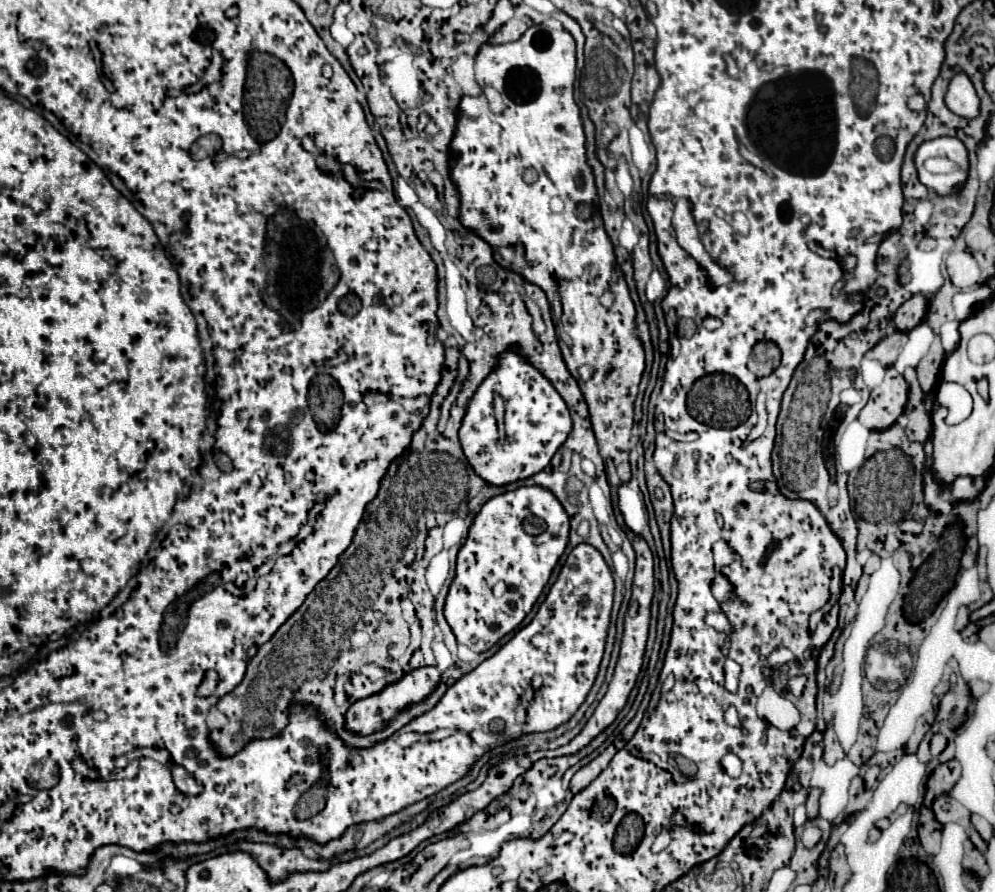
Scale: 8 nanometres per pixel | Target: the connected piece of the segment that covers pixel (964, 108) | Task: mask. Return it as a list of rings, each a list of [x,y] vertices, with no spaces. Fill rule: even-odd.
[[[959,73],[951,79],[945,95],[945,105],[949,111],[961,115],[963,119],[975,119],[979,115],[979,97],[965,73]]]

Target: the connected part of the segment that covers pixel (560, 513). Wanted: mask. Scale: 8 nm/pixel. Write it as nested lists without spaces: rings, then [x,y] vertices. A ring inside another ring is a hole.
[[[523,487],[489,499],[487,505],[481,507],[479,517],[473,519],[467,543],[459,549],[457,575],[444,605],[445,619],[457,643],[475,653],[483,653],[511,633],[539,599],[567,541],[569,519],[551,491],[543,487]],[[529,517],[533,517],[533,523],[527,523]],[[497,581],[507,585],[501,597],[493,593]]]

